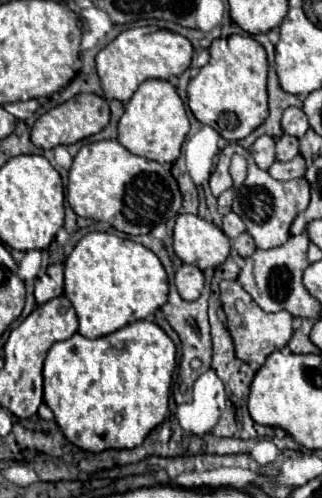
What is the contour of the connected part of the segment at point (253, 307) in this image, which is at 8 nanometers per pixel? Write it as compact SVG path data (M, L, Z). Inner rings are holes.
M223 280L221 284L221 304L223 304L223 312L225 312L225 328L229 330L231 338L233 338L233 344L235 344L235 356L247 364L255 364L255 366L261 366L265 362L265 358L275 352L275 350L281 350L287 346L291 334L293 334L293 316L285 310L281 312L275 312L275 314L267 314L263 312L255 302L253 298L241 288L241 284L237 280ZM241 300L245 304L245 312L239 314L235 310L235 302Z

